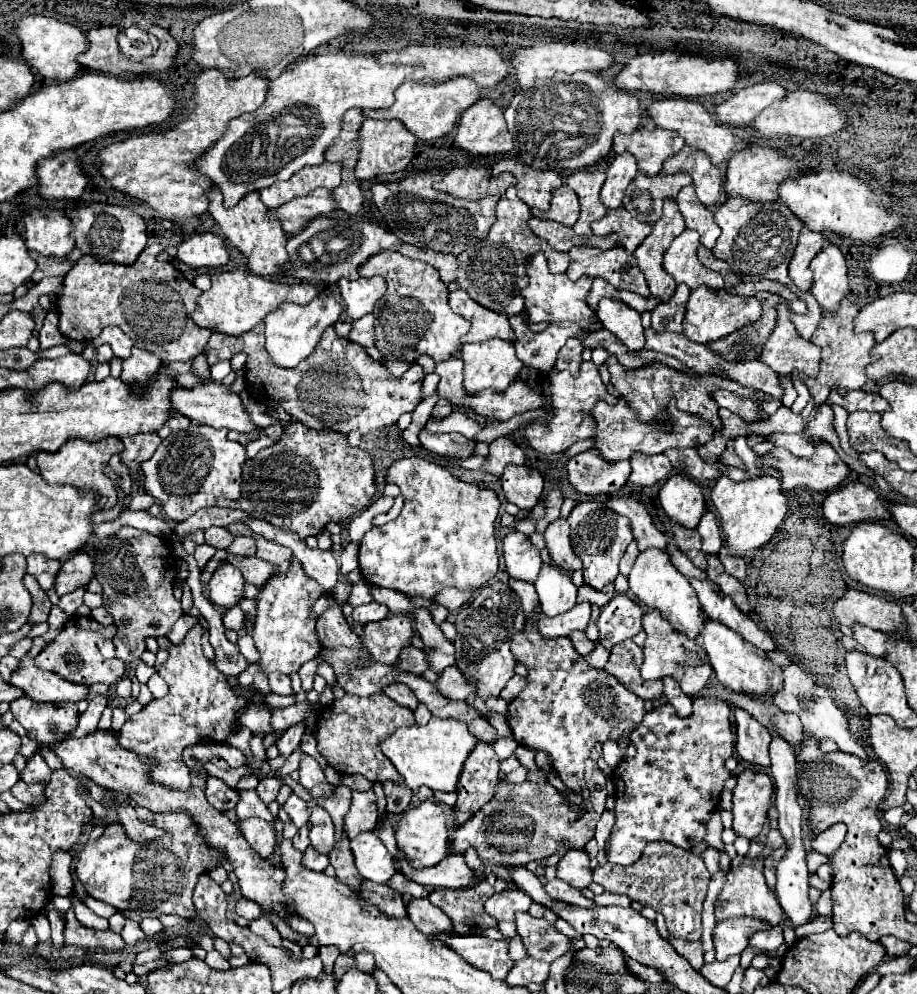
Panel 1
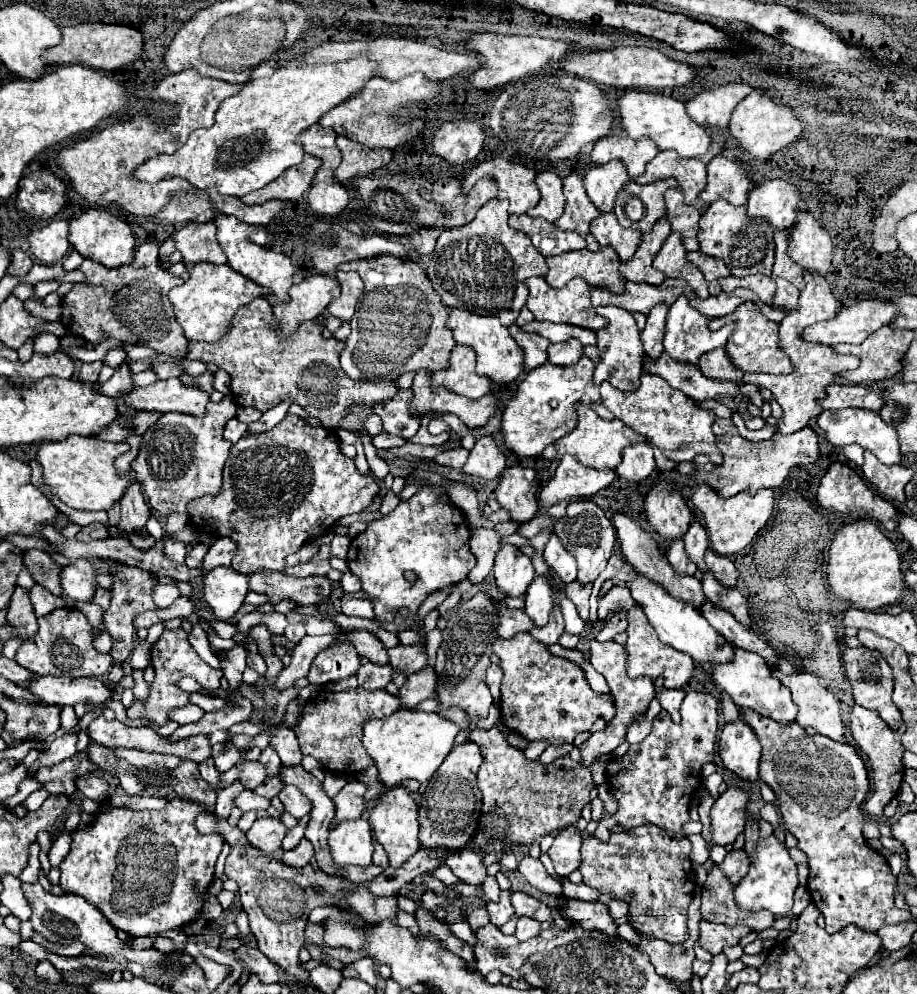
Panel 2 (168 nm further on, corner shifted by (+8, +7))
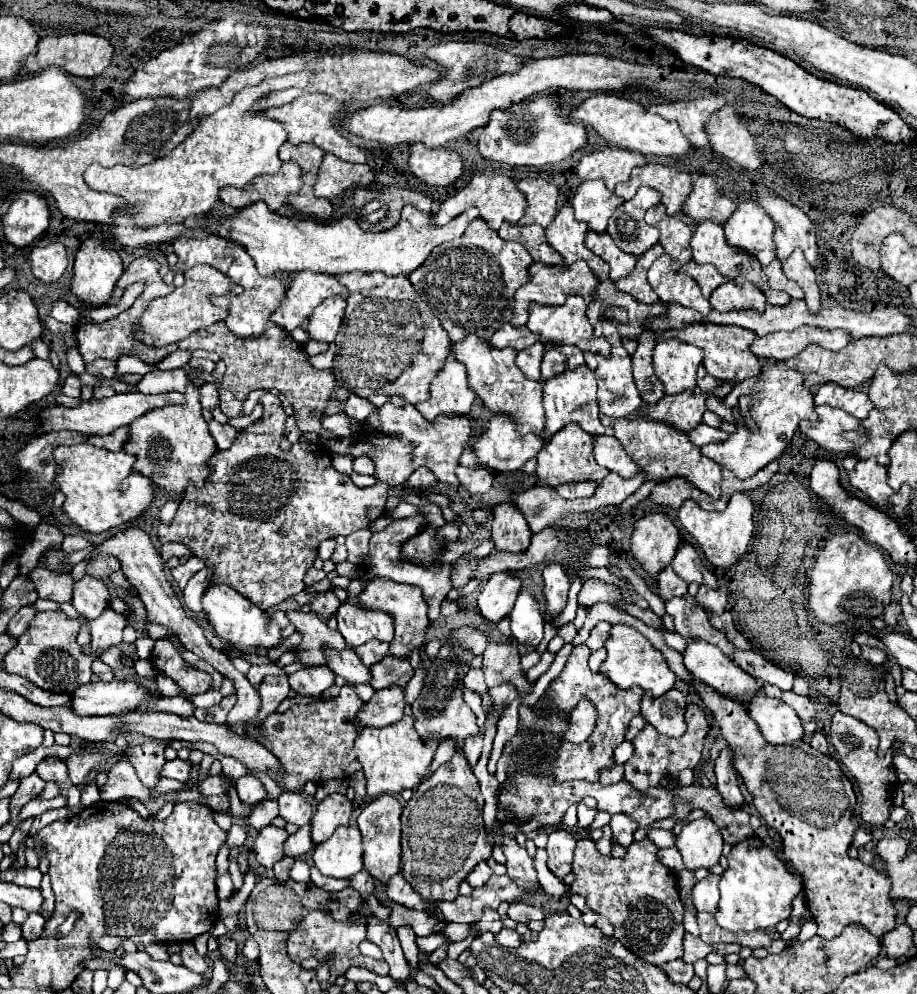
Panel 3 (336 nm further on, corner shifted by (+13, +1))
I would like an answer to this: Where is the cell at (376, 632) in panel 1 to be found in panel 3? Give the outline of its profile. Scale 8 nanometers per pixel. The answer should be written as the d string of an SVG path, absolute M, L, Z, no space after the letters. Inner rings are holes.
M326 664L318 668L302 668L288 676L292 690L296 690L298 694L308 694L308 696L322 694L326 688L334 684L334 680L336 680L336 674Z

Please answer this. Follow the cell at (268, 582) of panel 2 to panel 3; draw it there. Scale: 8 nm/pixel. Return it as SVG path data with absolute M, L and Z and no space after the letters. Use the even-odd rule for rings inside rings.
M306 590L306 592L312 594L310 608L312 608L314 614L320 614L320 616L328 618L328 616L332 616L332 614L338 610L338 606L340 606L340 600L336 598L334 592L310 592L310 590Z

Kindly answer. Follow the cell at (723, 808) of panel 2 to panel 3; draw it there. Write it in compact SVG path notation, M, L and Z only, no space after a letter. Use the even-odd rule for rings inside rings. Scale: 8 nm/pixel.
M708 816L688 822L684 830L678 834L676 842L676 848L680 850L684 866L688 870L712 868L714 864L718 864L722 856L722 846L722 834Z

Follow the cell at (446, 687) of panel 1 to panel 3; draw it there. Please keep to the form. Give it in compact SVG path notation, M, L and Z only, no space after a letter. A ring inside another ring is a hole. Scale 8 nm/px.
M388 686L384 690L378 690L372 700L366 702L364 710L358 714L360 726L388 726L392 722L402 720L406 708L404 700L404 688L402 686Z

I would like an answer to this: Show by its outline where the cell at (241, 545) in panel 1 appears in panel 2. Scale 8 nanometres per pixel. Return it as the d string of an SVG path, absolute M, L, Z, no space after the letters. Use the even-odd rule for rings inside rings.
M219 538L217 542L213 542L213 546L209 548L203 566L201 566L201 574L205 576L209 570L217 568L217 566L231 566L231 558L237 550L237 544L233 544L233 540L229 538Z

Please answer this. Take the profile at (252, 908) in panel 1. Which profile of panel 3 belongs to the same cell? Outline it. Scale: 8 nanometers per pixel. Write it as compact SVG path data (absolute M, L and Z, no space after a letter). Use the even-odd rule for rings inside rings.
M220 936L218 942L220 942L222 958L226 958L228 962L234 962L236 960L236 954L238 954L238 944L230 936Z

